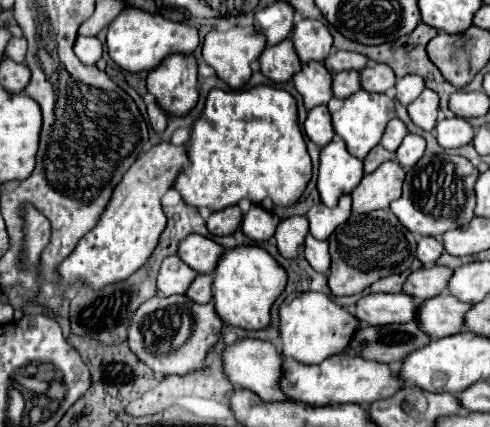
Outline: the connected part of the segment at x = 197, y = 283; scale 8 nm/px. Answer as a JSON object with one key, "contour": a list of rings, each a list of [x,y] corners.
{"contour":[[[198,274],[188,290],[186,290],[186,296],[190,300],[194,300],[196,304],[206,304],[212,300],[212,288],[210,288],[210,280],[212,280],[212,274]]]}

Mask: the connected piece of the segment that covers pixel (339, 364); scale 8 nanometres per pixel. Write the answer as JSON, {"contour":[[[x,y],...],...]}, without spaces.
{"contour":[[[346,352],[334,354],[320,364],[302,364],[298,360],[286,358],[282,364],[280,388],[292,402],[304,402],[310,406],[328,406],[328,404],[372,404],[374,400],[384,400],[400,388],[400,380],[390,376],[392,368],[386,364],[374,364],[350,356]]]}

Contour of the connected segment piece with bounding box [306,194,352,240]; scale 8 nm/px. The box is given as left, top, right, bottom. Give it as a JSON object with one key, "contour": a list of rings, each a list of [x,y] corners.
{"contour":[[[344,194],[334,208],[328,208],[322,202],[312,206],[306,214],[306,218],[310,220],[310,234],[316,240],[326,240],[330,236],[330,232],[334,232],[334,228],[338,228],[338,224],[342,224],[350,218],[350,204],[352,204],[350,194]]]}

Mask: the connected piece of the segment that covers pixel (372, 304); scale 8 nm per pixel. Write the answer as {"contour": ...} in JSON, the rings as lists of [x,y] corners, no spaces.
{"contour":[[[398,293],[368,294],[358,300],[354,316],[360,324],[404,324],[414,320],[416,302],[411,296]]]}

